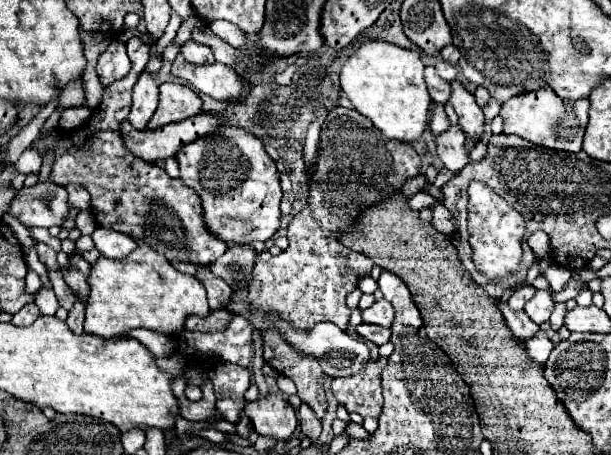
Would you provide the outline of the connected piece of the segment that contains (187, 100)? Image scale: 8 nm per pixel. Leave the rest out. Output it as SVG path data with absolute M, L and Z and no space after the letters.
M167 81L159 87L159 107L151 121L147 123L147 127L157 129L167 123L183 121L187 117L197 115L201 109L203 101L191 87Z

